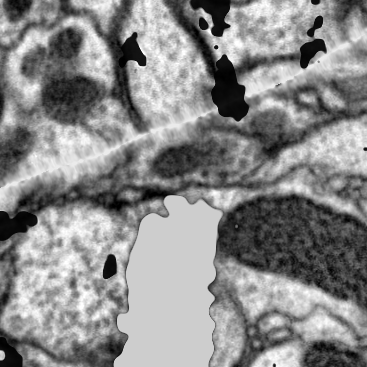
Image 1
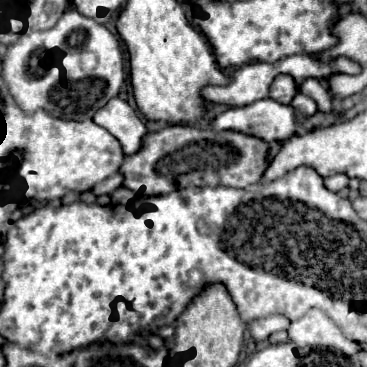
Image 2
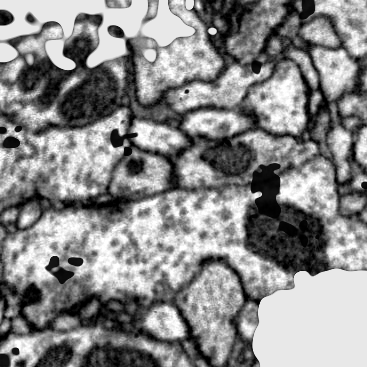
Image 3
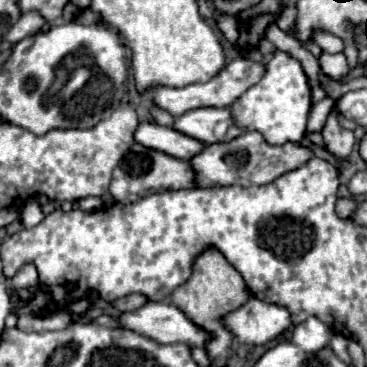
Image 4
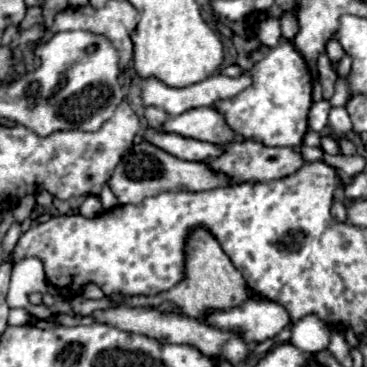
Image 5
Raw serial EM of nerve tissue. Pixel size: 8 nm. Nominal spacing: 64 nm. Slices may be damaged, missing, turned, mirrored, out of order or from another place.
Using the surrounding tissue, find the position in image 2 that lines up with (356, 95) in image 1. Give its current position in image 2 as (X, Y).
(351, 97)

